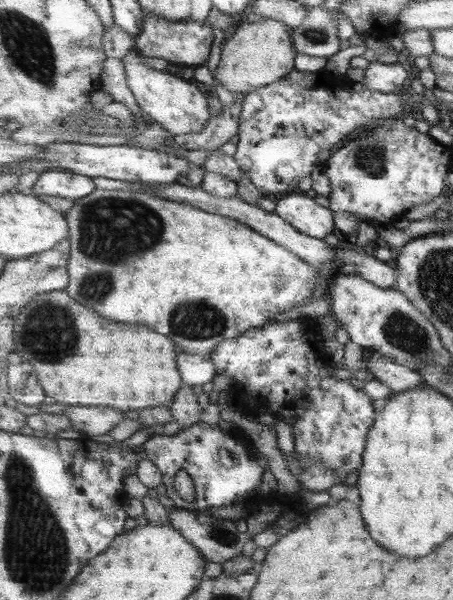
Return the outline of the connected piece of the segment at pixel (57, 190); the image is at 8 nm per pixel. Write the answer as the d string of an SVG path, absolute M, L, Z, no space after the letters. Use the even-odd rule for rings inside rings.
M46 171L40 174L32 194L61 196L72 200L84 198L96 190L92 177L72 171Z

